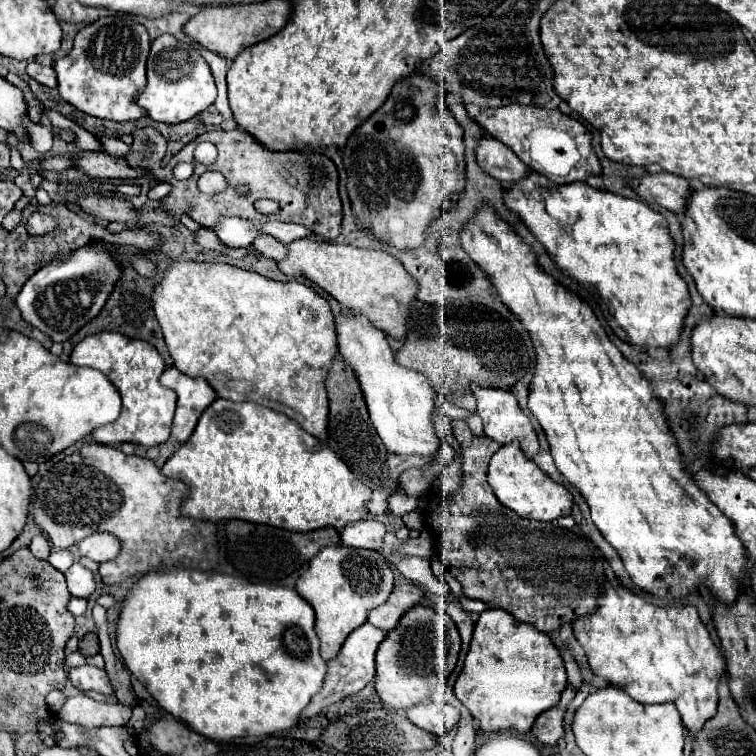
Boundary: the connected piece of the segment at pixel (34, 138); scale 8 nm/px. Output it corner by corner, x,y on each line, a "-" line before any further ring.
28,118
24,121
31,136
31,145
40,152
46,153
52,148
55,130
52,127
45,127
40,124
32,123

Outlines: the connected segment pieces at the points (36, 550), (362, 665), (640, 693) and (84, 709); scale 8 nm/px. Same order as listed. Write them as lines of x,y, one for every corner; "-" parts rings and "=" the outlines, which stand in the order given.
36,535
36,537
32,539
32,543
30,543
30,551
32,551
32,555
38,557
38,559
48,559
52,547
50,547
50,543
48,543
48,539
46,539
44,535
=
364,623
362,627
358,627
356,631
352,631
346,639
346,643
342,645
340,653
328,663
328,673
326,673
326,679
324,679
324,687
312,697
310,705
300,713
300,721
306,721
314,715
318,715
324,707
332,705
332,703
338,703
346,697
352,697
356,695
358,691
362,691
368,683
374,681
374,675
376,675
376,663
374,663
374,657
376,657
376,651
380,647
380,643
386,639
386,633
370,623
=
618,585
616,589
606,589
596,613
582,617
572,625
574,637
586,651
590,669
608,685
624,689
640,703
674,703
682,717
682,725
690,733
698,733
704,723
716,715
718,681
726,677
726,661
722,651
710,639
710,633
702,625
694,607
656,607
=
86,695
70,697
60,709
58,717
80,727
102,727
102,725
126,725
132,709
120,703
98,703

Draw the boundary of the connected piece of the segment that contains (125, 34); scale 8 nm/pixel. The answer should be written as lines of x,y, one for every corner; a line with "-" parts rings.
126,15
100,17
78,31
72,51
54,63
58,75
58,91
64,101
78,111
110,121
136,121
146,111
136,103
146,89
146,57
150,53
150,37
142,23

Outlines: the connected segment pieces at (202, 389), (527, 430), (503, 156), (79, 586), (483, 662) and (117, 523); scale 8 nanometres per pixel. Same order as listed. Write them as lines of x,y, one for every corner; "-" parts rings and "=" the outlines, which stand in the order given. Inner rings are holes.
174,365
166,367
166,371
160,375
160,383
162,383
164,387
168,387
168,389
174,389
176,395
178,395
178,405
176,405
176,417
174,417
172,437
174,437
176,441
184,443
184,441
192,435
192,431
194,431
194,427
196,427
202,411
204,411
218,395
216,395
216,391
208,385
206,379
202,379
202,377
192,379
192,377
180,373
=
472,385
472,393
478,401
478,415
482,417
482,423
484,423
484,435
488,439
494,439
498,441
500,445
506,445
506,443
512,443
512,441
520,441
520,447
524,451
524,455
528,459
532,459
540,445
538,445
538,437
536,437
536,431
530,423
530,419
522,413
522,409
518,407
518,401
516,401
516,395
506,391
506,389
492,389
492,387
480,387
480,385
=
484,137
482,141
478,141
476,157
478,165
506,187
530,175
530,169
516,157
516,153
492,137
=
74,561
72,567
64,573
68,589
74,597
90,597
96,589
96,579
90,569
86,569
80,561
=
504,609
480,613
454,693
470,709
472,717
480,721
482,731
530,731
540,713
558,705
564,689
564,661
546,633
518,623
=
90,443
80,451
58,461
38,483
32,497
32,513
34,521
42,527
42,531
50,537
52,545
58,549
68,549
70,545
82,541
84,537
100,531
108,531
122,541
122,551
114,561
100,565
100,577
106,585
122,583
128,577
144,575
146,571
166,563
170,557
174,563
182,563
186,559
186,567
212,569
218,563
218,537
216,525
184,517
180,513
182,503
188,499
188,485
178,479
168,479
160,473
160,469
144,457
124,455
120,449

